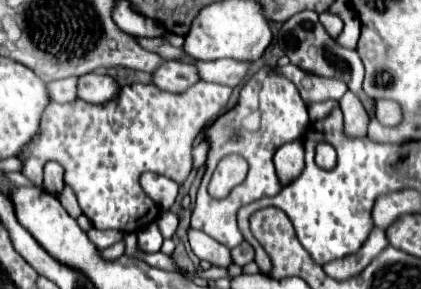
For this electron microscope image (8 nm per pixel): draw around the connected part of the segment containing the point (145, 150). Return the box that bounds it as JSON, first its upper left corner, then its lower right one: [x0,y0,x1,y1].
[20,82,232,232]

